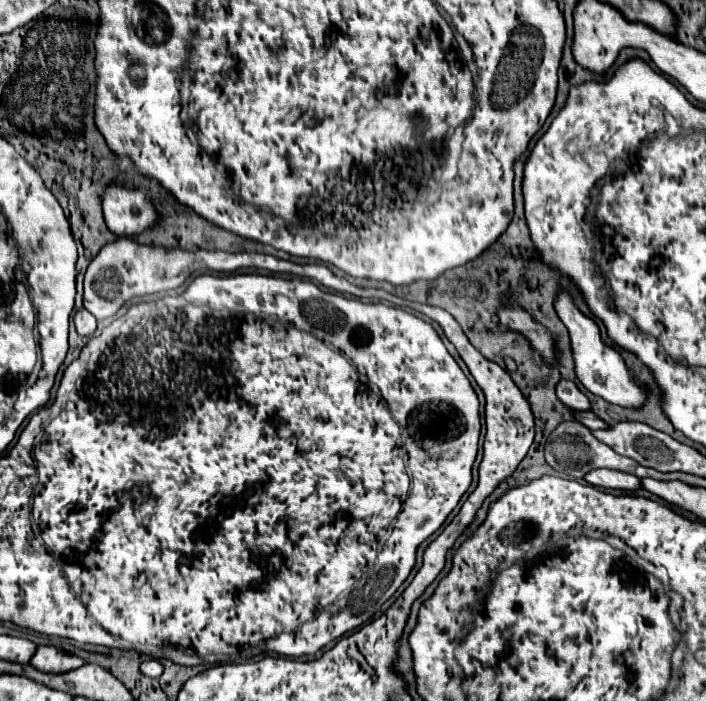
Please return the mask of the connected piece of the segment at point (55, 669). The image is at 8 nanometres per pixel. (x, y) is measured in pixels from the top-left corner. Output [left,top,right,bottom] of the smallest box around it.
[30,645,84,673]

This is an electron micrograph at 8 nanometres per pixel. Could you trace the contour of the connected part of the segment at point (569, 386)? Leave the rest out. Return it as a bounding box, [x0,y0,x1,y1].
[556,383,590,411]

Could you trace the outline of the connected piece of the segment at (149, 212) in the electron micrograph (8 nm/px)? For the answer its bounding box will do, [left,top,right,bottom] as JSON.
[102,185,156,237]

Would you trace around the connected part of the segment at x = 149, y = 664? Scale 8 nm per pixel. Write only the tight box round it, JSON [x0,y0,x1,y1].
[140,661,164,679]

